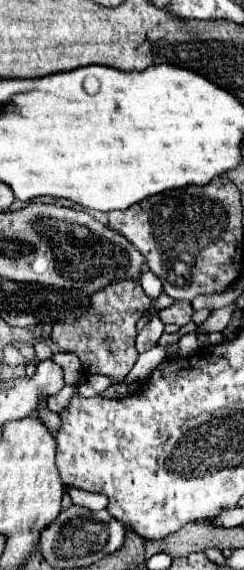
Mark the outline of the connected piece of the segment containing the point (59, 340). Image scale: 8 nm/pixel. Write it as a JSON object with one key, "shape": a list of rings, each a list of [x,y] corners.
{"shape":[[[122,280],[106,286],[92,296],[92,306],[72,324],[58,322],[52,328],[52,340],[64,350],[80,358],[86,374],[102,374],[114,382],[122,382],[138,360],[135,338],[136,322],[150,308],[152,300],[142,290],[140,280]]]}

